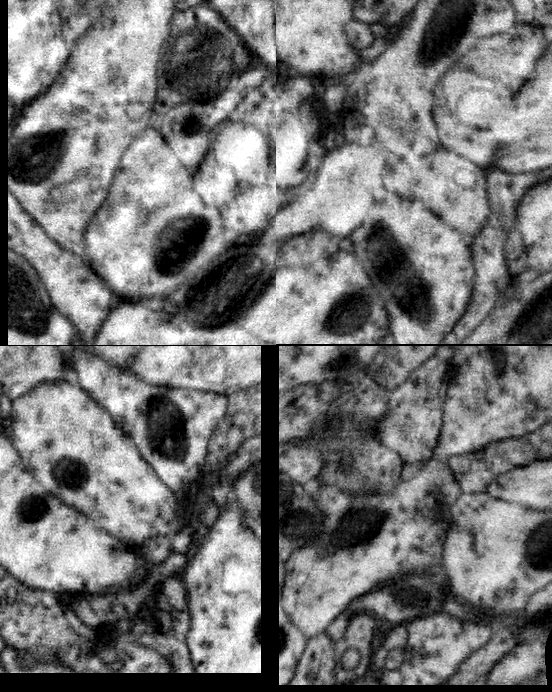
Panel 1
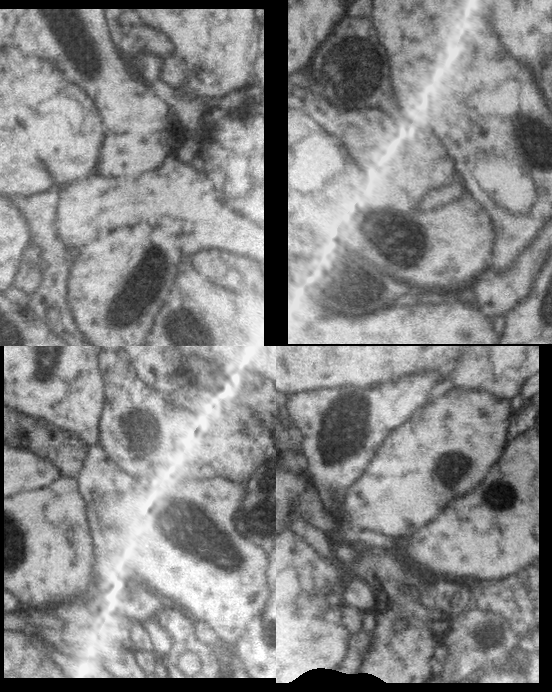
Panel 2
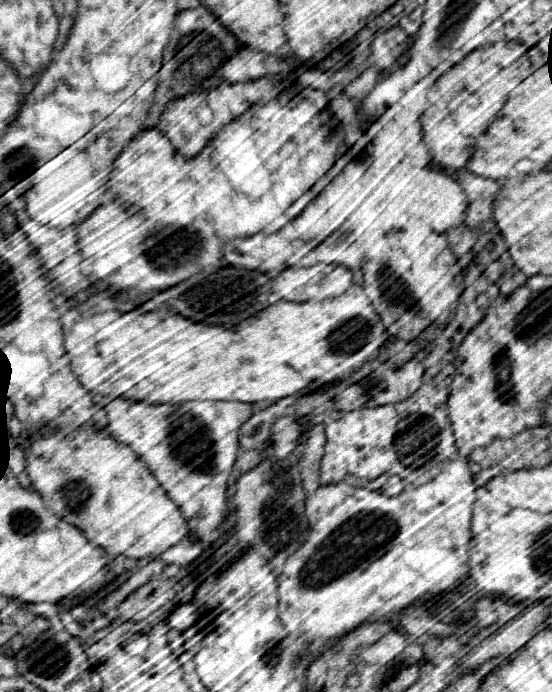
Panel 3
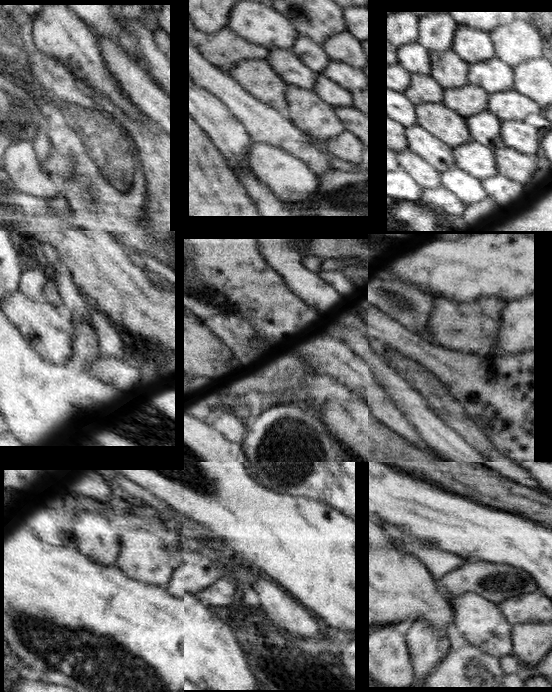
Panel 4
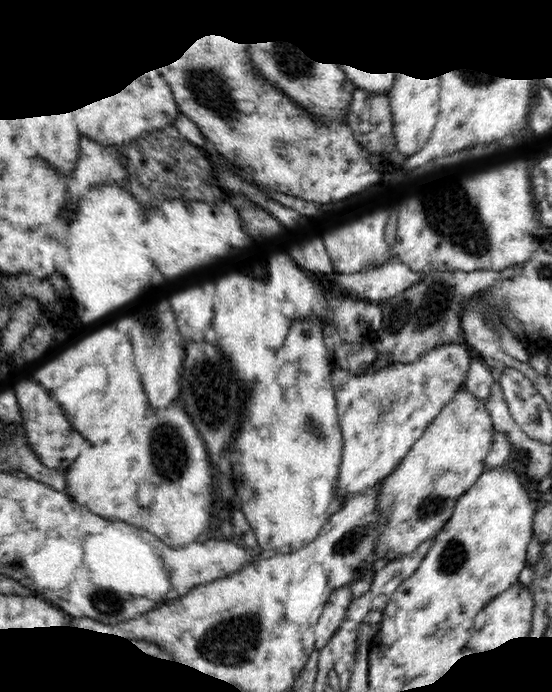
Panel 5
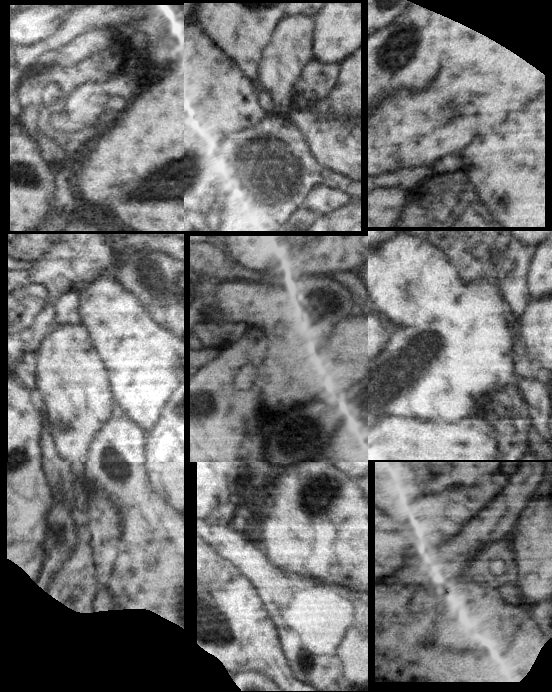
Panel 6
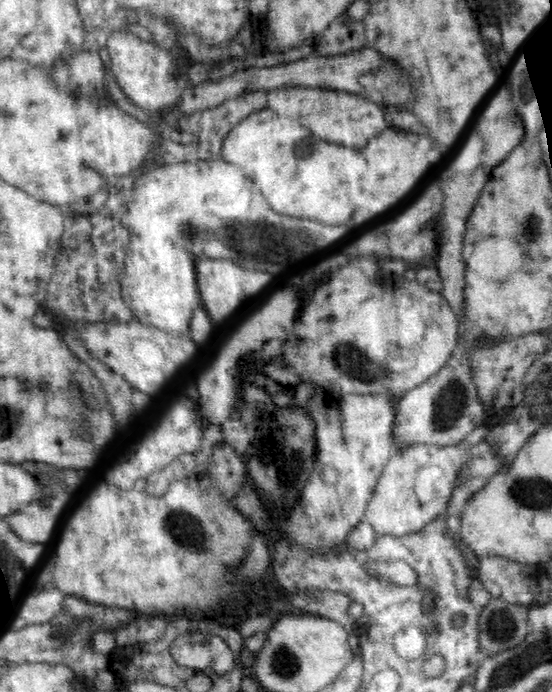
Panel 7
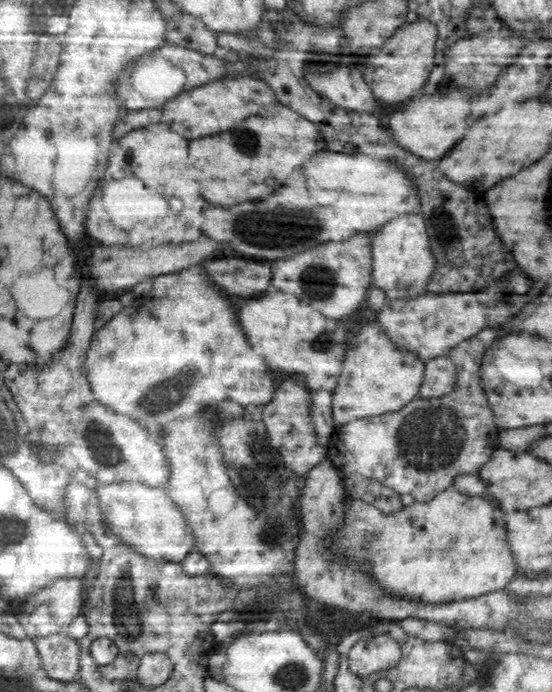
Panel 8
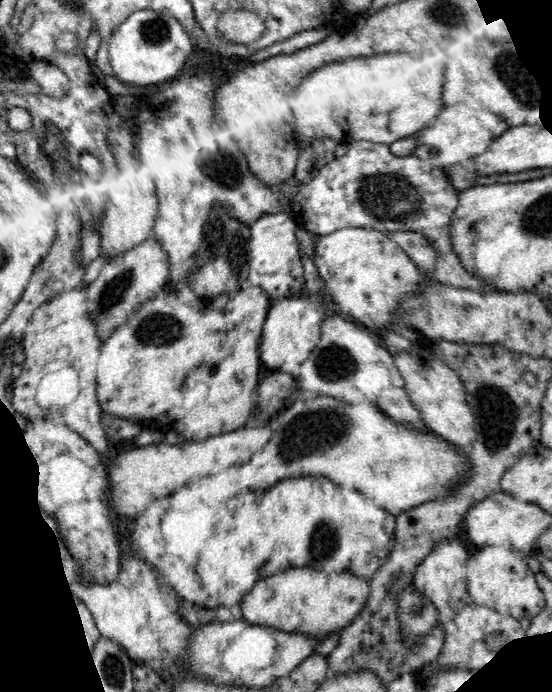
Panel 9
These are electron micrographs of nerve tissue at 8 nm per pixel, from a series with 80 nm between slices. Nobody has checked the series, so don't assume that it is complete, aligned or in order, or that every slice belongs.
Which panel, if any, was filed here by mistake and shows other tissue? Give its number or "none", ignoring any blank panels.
4

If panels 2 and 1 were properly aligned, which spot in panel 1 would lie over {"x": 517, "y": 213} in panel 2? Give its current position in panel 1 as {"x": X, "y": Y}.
{"x": 64, "y": 219}

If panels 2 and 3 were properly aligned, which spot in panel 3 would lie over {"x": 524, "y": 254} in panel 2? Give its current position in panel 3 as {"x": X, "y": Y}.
{"x": 43, "y": 257}

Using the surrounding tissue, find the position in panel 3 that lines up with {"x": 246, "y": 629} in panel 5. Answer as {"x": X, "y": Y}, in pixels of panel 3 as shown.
{"x": 0, "y": 298}

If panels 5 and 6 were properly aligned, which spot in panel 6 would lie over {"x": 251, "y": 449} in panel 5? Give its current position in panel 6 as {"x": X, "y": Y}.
{"x": 234, "y": 452}

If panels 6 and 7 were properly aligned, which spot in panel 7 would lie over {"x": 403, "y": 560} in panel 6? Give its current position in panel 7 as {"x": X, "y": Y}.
{"x": 388, "y": 131}

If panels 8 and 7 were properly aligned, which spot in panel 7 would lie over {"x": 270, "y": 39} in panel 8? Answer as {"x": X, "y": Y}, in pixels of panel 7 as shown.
{"x": 265, "y": 40}

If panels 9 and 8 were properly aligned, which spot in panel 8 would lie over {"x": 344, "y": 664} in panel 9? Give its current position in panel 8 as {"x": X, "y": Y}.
{"x": 230, "y": 34}

